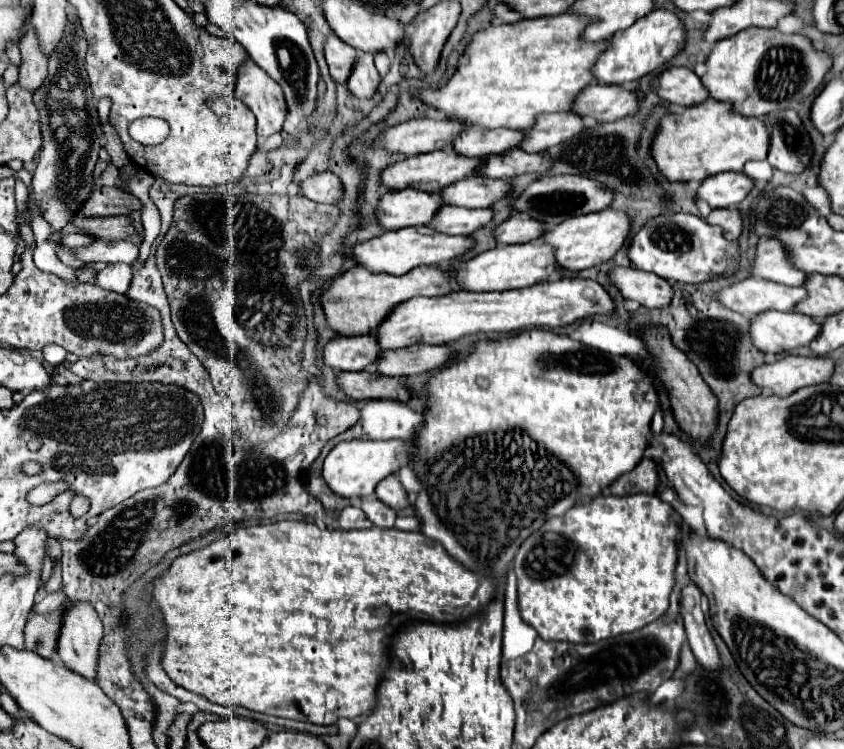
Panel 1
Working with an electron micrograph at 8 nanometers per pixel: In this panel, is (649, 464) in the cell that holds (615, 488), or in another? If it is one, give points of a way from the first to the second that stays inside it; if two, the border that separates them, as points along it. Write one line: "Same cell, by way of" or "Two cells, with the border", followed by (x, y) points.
Same cell, by way of (635, 479)

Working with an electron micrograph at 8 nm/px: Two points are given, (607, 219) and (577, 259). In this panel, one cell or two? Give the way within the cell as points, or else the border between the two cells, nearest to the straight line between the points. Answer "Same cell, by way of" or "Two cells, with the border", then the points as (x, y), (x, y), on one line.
Same cell, by way of (588, 260)

